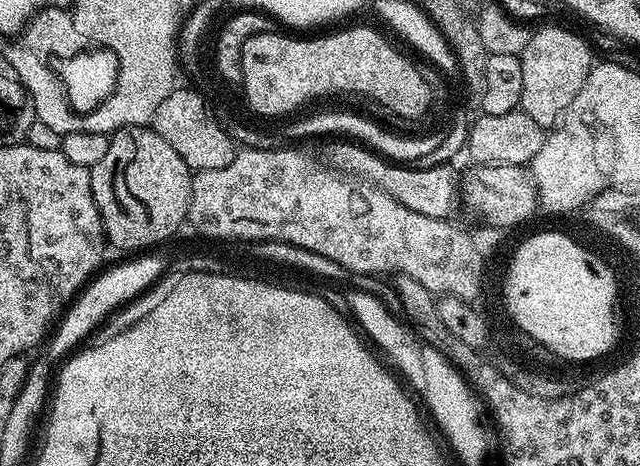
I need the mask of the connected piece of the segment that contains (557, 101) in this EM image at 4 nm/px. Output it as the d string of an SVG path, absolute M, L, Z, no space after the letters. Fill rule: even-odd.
M545 26L537 31L534 29L519 57L523 64L520 109L531 116L535 124L546 128L556 127L562 121L565 110L579 96L589 71L595 65L595 57L579 35L561 26Z

